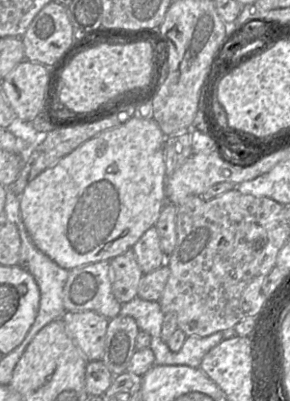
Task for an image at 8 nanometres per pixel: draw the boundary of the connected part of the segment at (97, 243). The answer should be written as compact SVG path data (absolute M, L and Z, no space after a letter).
M132 117L125 123L113 129L90 138L72 152L61 158L54 166L45 169L37 175L24 188L20 195L20 213L25 228L34 245L42 253L50 257L60 267L72 270L103 260L111 260L132 249L140 237L151 227L155 226L163 206L166 204L166 165L164 159L164 147L166 136L161 131L154 119Z

